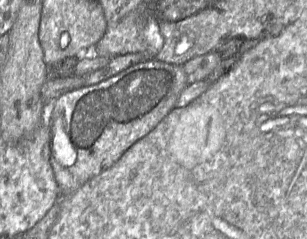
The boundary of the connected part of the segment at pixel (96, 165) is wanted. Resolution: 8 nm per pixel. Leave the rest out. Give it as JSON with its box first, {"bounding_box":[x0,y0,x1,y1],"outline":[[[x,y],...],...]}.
{"bounding_box":[47,59,187,196],"outline":[[[147,59],[98,84],[69,91],[47,103],[48,128],[51,132],[50,164],[61,196],[72,194],[88,180],[112,167],[132,145],[168,115],[187,85],[183,65]]]}

